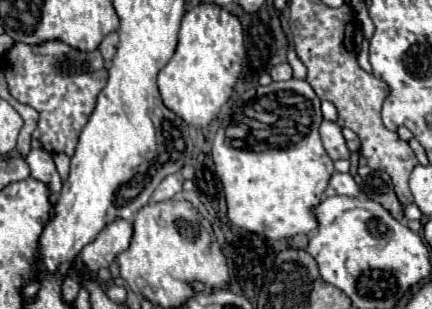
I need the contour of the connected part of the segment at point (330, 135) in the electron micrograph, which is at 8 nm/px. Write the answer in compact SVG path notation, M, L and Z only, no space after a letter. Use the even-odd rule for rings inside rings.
M323 121L321 127L321 139L323 139L323 147L325 151L329 153L329 157L333 161L337 159L349 159L349 147L341 135L341 127L337 123L331 123L331 121Z

